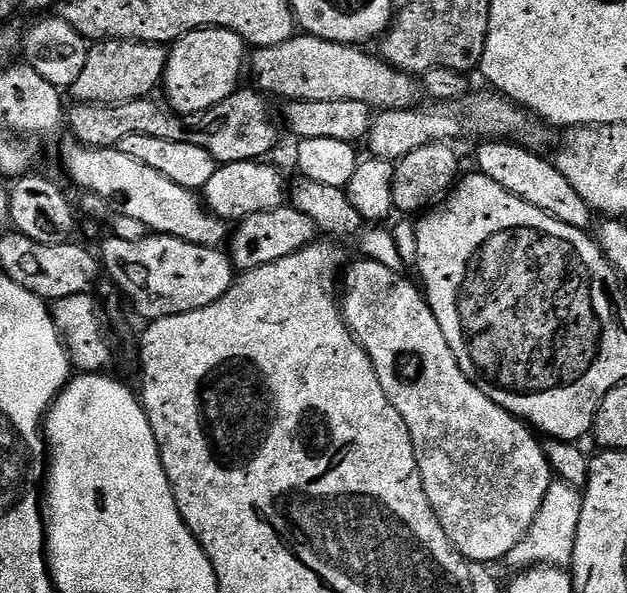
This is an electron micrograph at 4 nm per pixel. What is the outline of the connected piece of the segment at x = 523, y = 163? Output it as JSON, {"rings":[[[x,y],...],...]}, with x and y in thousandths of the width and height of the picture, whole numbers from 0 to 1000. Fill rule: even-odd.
{"rings":[[[774,236],[769,239],[774,241],[761,253],[759,285],[766,292],[789,304],[789,310],[796,310],[796,317],[809,317],[809,324],[828,331],[828,337],[882,363],[898,378],[915,381],[925,388],[938,383],[939,366],[943,366],[939,346],[930,337],[930,331],[923,331],[923,324],[917,324],[917,317],[911,317],[904,297],[898,297],[898,290],[892,290],[892,283],[877,268],[874,273],[872,268],[848,260],[852,256],[848,251],[831,243],[820,243],[812,236]]]}

